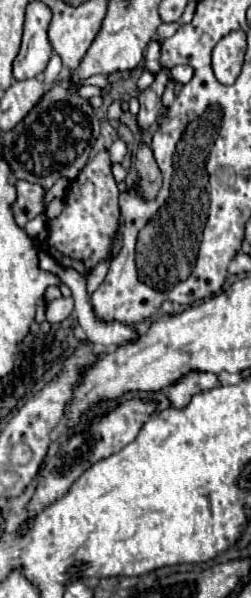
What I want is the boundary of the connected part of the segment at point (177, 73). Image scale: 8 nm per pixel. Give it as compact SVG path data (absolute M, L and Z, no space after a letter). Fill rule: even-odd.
M176 65L170 69L170 77L176 81L176 83L188 83L192 77L194 77L194 69L190 65Z

